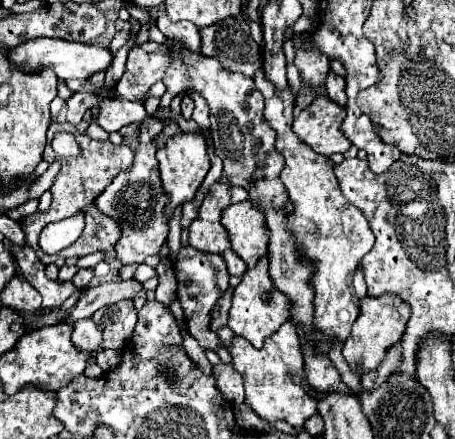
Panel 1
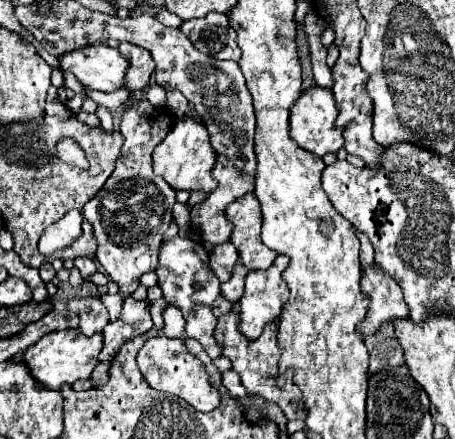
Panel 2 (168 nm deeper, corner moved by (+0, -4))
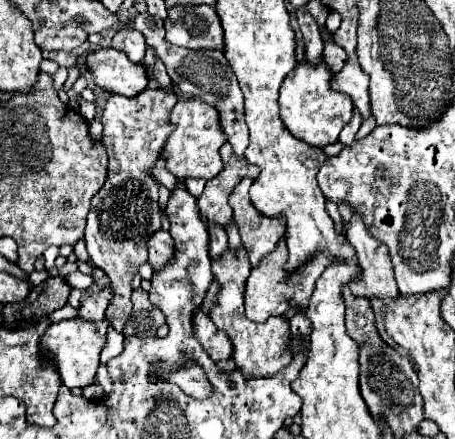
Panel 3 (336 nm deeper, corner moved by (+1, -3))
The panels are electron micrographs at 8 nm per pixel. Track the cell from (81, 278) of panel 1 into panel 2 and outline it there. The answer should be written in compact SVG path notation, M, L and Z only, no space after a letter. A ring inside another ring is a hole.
M76 258L76 260L74 260L74 266L80 270L82 278L86 278L86 276L90 276L90 274L96 272L94 258Z

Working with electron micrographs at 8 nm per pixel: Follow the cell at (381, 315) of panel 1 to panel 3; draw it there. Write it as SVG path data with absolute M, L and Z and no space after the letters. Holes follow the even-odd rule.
M353 217L353 221L347 225L345 237L355 247L357 265L361 269L361 279L349 285L353 295L365 299L397 299L399 289L393 277L387 247L383 243L377 243L377 239L365 231L365 225L357 217Z

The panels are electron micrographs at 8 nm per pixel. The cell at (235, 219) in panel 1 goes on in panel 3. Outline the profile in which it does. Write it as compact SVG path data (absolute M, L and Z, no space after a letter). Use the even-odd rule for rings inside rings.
M247 177L241 179L229 195L229 205L233 209L233 219L239 227L251 267L257 267L265 255L277 249L285 233L285 223L281 223L281 219L265 219L265 215L257 215L255 207L249 203L251 183L253 181Z

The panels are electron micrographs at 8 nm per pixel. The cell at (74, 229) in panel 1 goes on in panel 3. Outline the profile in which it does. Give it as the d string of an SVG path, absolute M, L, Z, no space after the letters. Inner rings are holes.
M147 87L135 97L111 95L101 117L103 143L109 155L109 173L101 191L91 199L85 243L91 261L103 269L111 281L113 299L107 307L107 319L119 333L131 315L131 279L139 273L139 267L147 263L149 237L161 229L161 183L153 177L151 171L157 163L159 151L167 141L167 135L173 131L169 115L175 103L175 93L169 95L163 89Z

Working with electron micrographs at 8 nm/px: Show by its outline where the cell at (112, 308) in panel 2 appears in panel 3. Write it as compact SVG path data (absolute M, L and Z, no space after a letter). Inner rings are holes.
M109 323L107 343L105 343L103 351L101 351L101 361L103 361L103 363L107 363L107 359L109 359L109 357L119 355L119 353L121 353L121 349L123 349L123 335L121 335L121 333L117 333L117 331L113 331L113 325Z

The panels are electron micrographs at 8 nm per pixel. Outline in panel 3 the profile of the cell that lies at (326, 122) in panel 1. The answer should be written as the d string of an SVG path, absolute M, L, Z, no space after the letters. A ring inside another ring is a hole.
M321 61L319 65L299 65L297 71L291 71L285 79L285 83L281 85L281 93L279 93L279 105L281 105L281 119L285 123L285 127L291 131L293 137L313 145L313 147L327 147L331 143L339 141L339 133L341 129L351 121L353 117L353 103L349 99L349 95L343 93L335 93L329 87L329 79L331 79L331 71L329 67Z

